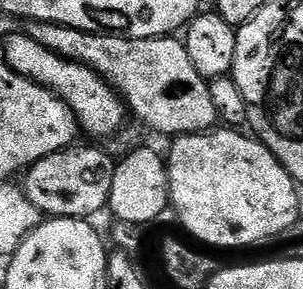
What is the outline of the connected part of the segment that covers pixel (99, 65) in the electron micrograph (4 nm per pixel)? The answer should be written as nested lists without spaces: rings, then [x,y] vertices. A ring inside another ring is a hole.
[[[29,21],[23,23],[22,33],[30,40],[34,40],[34,44],[50,48],[50,52],[54,52],[59,58],[80,62],[104,78],[124,99],[125,107],[130,111],[131,117],[133,114],[142,125],[149,126],[156,134],[172,134],[171,136],[206,134],[220,122],[218,108],[214,100],[210,100],[209,79],[204,78],[198,72],[198,68],[194,68],[188,49],[179,37],[125,38],[114,34],[87,34],[84,30],[75,30],[62,24]]]

